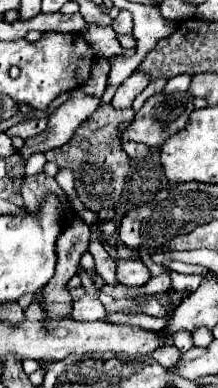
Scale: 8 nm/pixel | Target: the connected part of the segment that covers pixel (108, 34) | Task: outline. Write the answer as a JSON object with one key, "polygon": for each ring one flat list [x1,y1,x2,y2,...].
{"polygon":[[87,25,83,29,83,35,87,41,93,45,99,57,111,57,111,55,131,56,135,53,135,48,125,49,119,45,115,31,111,27,97,27,97,25]]}

